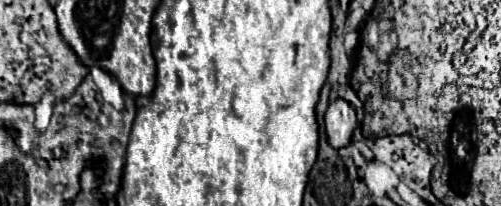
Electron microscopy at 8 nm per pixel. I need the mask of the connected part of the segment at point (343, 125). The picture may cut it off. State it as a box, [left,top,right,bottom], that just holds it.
[325,98,357,148]

